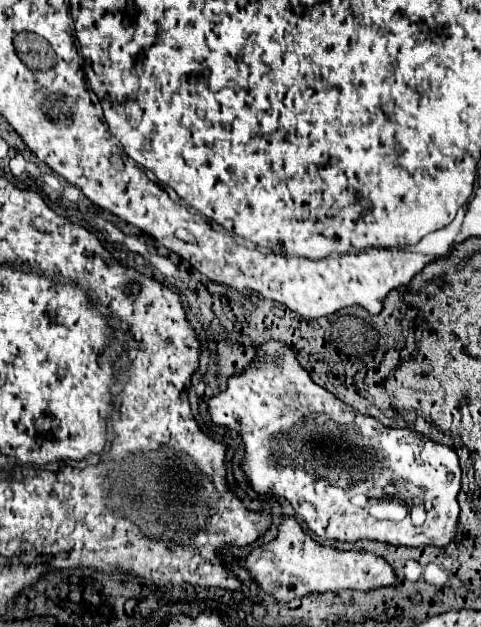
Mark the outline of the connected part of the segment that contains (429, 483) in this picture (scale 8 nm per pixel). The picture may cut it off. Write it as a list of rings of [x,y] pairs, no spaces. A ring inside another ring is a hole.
[[[265,341],[261,343],[257,349],[255,349],[255,357],[253,361],[243,369],[243,371],[237,371],[233,375],[229,375],[227,379],[227,389],[219,391],[217,395],[213,395],[209,399],[209,415],[211,415],[211,421],[213,425],[221,425],[221,427],[231,427],[231,431],[239,433],[241,439],[243,439],[243,445],[245,445],[245,459],[243,459],[243,473],[247,477],[247,483],[253,491],[257,491],[259,495],[271,495],[271,497],[283,497],[291,503],[291,507],[295,509],[295,513],[307,523],[307,527],[323,537],[323,539],[339,539],[339,541],[359,541],[359,539],[375,539],[375,541],[385,541],[385,543],[391,543],[391,545],[411,545],[411,547],[419,547],[419,545],[437,545],[437,547],[443,547],[447,545],[453,535],[455,535],[455,529],[457,529],[457,517],[459,517],[459,505],[457,505],[457,493],[459,493],[459,487],[461,487],[461,467],[459,467],[459,457],[457,453],[447,447],[447,445],[441,445],[441,443],[435,443],[427,437],[423,437],[421,433],[415,433],[411,429],[391,429],[391,427],[385,427],[383,423],[375,421],[373,417],[367,417],[367,415],[361,415],[357,413],[351,405],[343,403],[341,399],[337,399],[333,393],[329,393],[327,389],[319,387],[307,369],[301,367],[301,363],[297,361],[293,349],[283,343],[283,341]],[[339,471],[337,479],[329,479],[331,473]],[[375,501],[375,503],[401,503],[405,507],[403,511],[403,517],[395,517],[393,513],[385,513],[383,517],[379,517],[377,513],[373,515],[373,511],[369,509],[369,505],[365,505]]]

